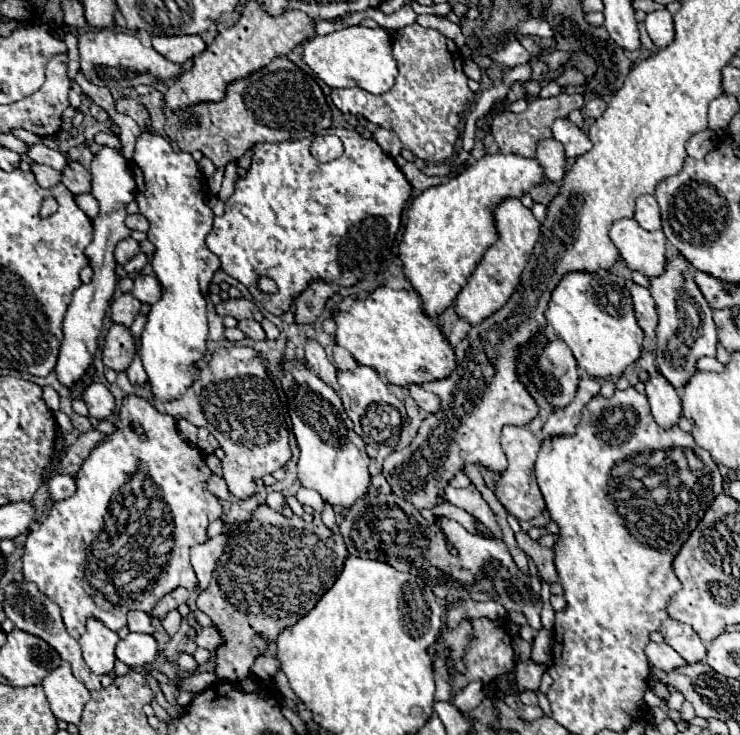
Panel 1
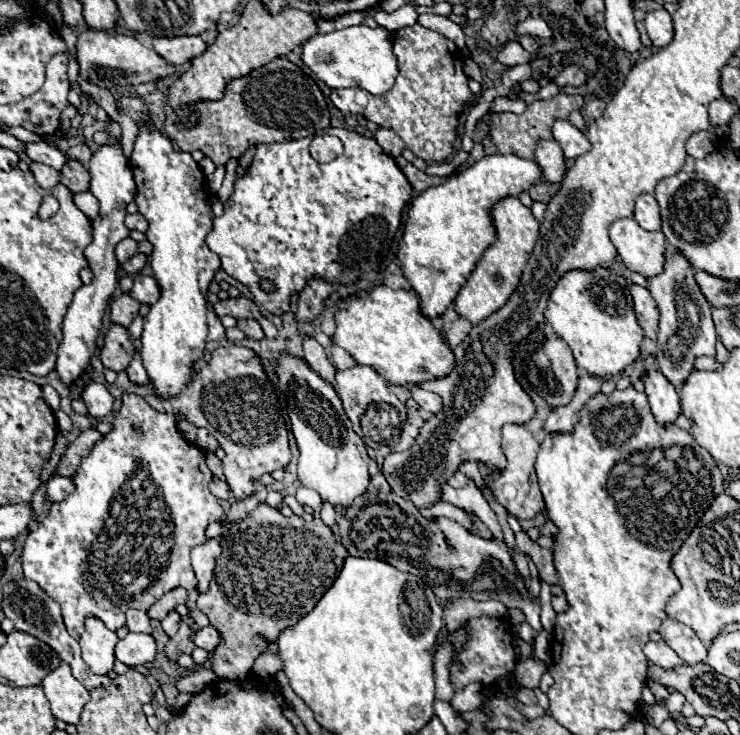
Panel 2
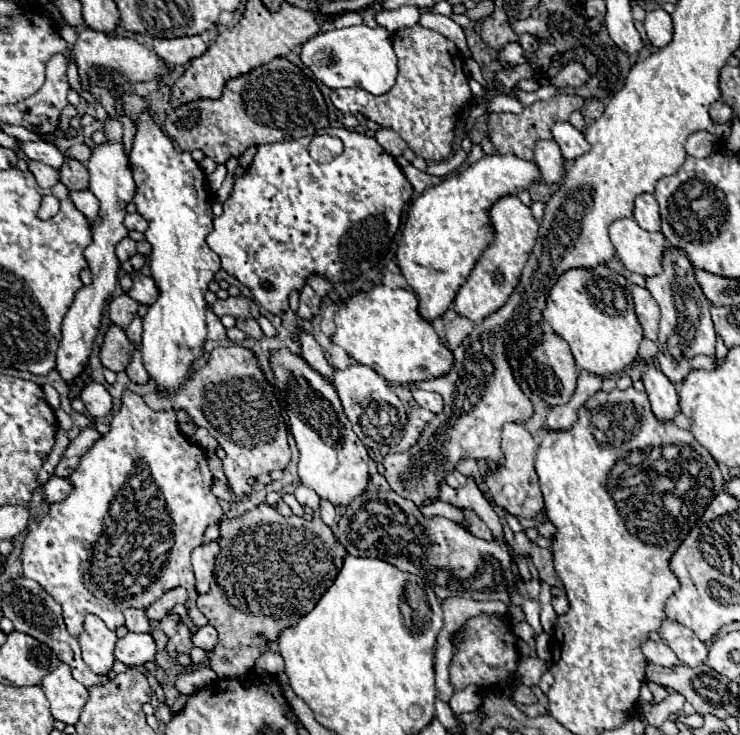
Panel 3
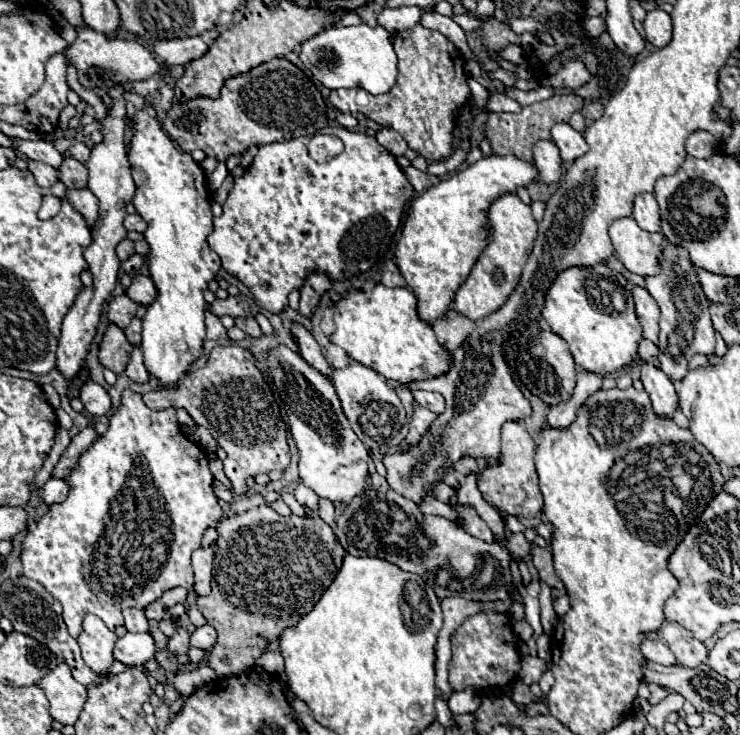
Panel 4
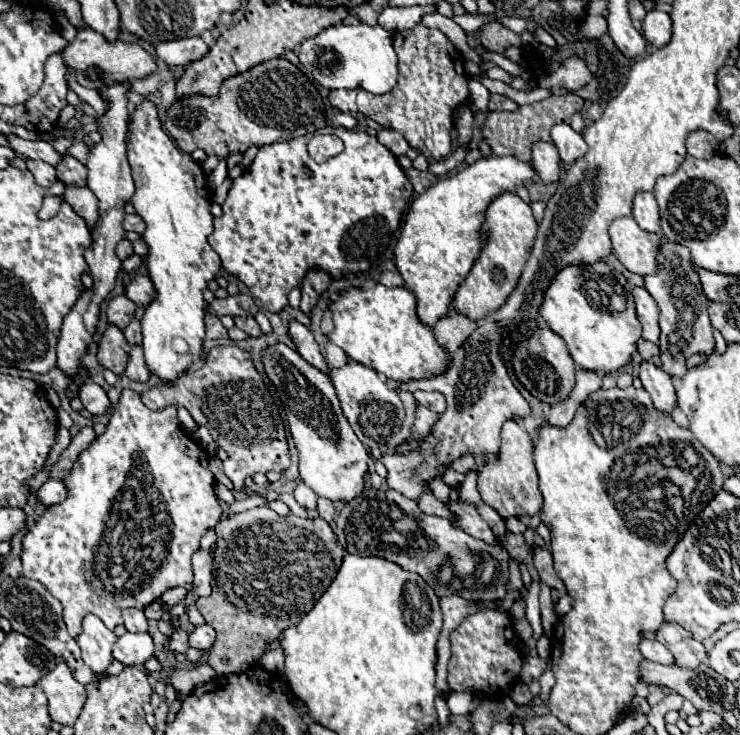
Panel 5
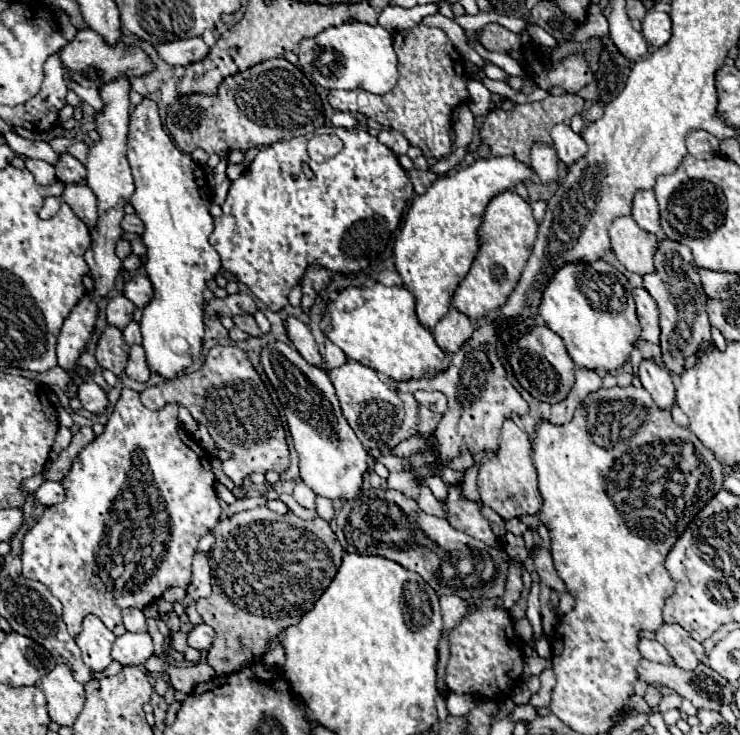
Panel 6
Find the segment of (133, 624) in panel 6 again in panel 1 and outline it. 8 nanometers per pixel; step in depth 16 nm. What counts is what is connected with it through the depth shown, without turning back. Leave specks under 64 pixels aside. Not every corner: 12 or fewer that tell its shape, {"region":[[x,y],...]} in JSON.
{"region":[[140,610],[128,612],[130,632],[152,634],[150,616]]}

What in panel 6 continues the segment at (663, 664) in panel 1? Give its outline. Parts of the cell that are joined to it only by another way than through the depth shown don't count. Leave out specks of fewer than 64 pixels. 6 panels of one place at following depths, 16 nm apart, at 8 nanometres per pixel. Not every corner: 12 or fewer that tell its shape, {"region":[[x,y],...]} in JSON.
{"region":[[642,638],[638,650],[646,660],[670,664],[672,658],[656,640]]}

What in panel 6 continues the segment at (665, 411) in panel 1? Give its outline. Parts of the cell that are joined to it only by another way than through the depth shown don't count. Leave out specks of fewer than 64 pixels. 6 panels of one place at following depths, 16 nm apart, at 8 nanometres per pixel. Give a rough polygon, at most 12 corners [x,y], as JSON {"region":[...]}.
{"region":[[654,360],[640,362],[638,376],[660,408],[672,408],[674,384]]}

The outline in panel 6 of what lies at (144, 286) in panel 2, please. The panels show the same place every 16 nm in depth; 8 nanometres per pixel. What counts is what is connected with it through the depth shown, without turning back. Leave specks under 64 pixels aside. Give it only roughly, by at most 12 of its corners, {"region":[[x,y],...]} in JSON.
{"region":[[132,276],[122,292],[136,308],[144,308],[152,292],[148,276]]}

